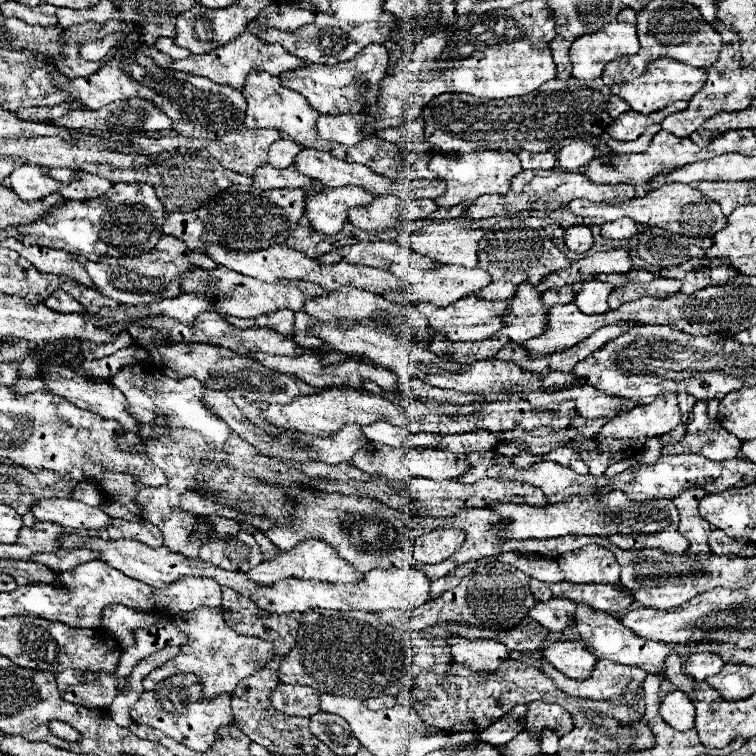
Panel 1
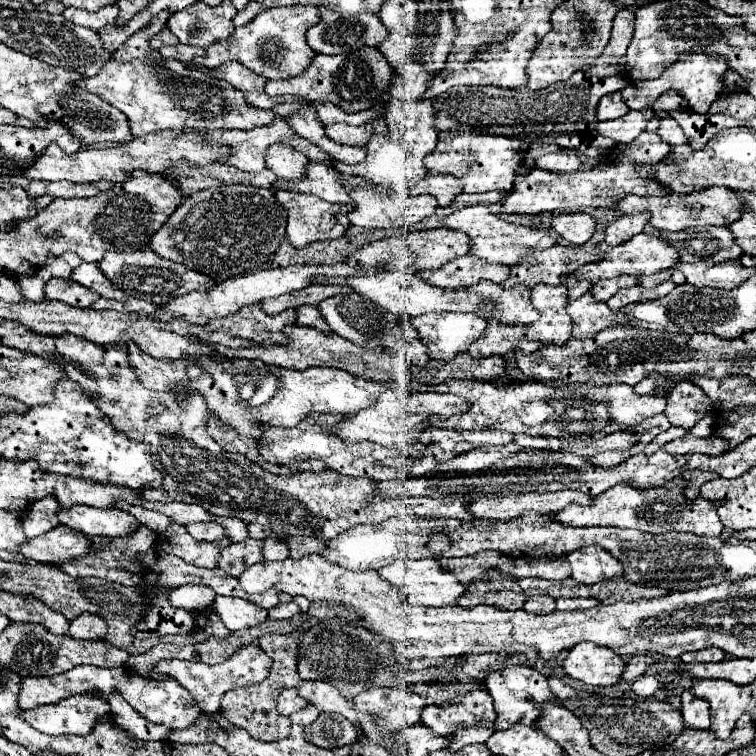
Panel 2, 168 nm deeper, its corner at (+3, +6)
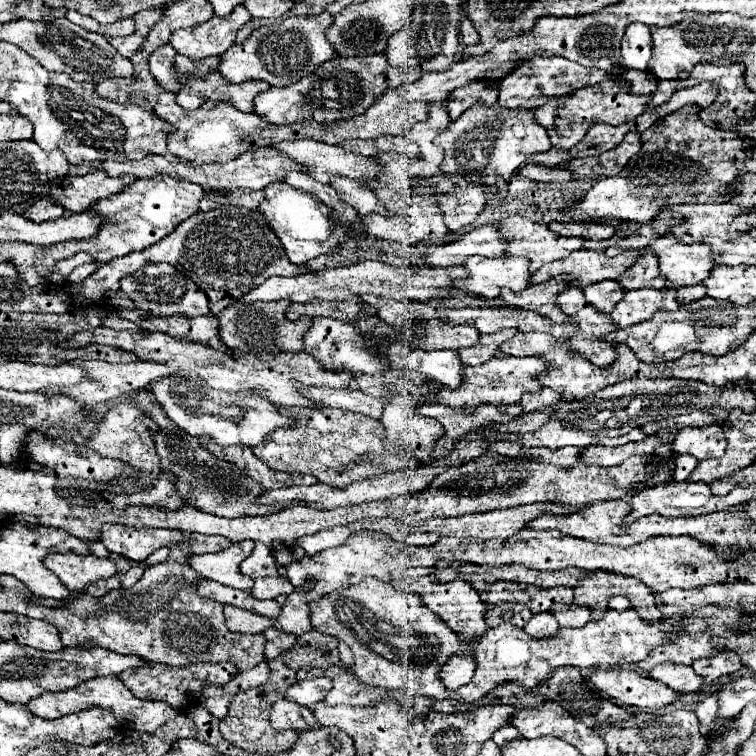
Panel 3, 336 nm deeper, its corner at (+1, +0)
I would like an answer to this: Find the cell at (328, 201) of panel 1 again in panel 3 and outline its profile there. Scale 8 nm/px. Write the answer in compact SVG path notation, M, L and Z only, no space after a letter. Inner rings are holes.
M286 182L268 184L264 188L264 192L266 192L266 198L260 204L260 212L272 224L272 228L274 228L276 236L280 238L292 264L306 264L308 260L312 260L320 254L328 254L348 240L350 232L346 232L346 228L342 228L332 218L330 208L326 208L326 204L322 204L322 200L314 198L312 194L290 188Z

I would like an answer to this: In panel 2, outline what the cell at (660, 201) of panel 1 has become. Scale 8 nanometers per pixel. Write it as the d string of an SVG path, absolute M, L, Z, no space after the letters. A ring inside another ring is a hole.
M706 188L700 192L692 194L672 194L672 196L660 196L660 198L638 198L638 196L628 196L618 202L616 206L622 214L636 214L636 212L650 212L650 224L656 230L668 230L668 232L678 232L678 230L688 230L688 228L704 228L704 226L728 226L736 222L736 218L742 218L742 208L744 200L728 190L728 188Z

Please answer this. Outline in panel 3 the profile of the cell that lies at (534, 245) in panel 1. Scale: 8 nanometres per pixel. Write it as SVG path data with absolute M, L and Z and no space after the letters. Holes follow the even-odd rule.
M574 250L570 256L544 264L536 274L530 276L532 282L546 282L556 276L566 276L568 288L586 288L600 280L616 280L626 268L632 266L632 260L638 252L622 252L614 258L596 250Z

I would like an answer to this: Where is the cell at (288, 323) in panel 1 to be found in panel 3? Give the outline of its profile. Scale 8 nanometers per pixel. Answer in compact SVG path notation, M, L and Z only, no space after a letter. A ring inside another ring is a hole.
M290 300L278 302L258 302L242 304L234 302L230 308L224 308L218 314L218 336L228 348L244 352L302 352L302 336L310 326L310 320L286 320L286 308Z

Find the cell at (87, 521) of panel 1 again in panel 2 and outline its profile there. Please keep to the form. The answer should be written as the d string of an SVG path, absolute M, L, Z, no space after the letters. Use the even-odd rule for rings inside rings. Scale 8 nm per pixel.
M74 506L70 510L60 508L58 518L62 524L86 534L86 536L104 536L118 538L134 534L142 524L124 510L96 510L90 506Z

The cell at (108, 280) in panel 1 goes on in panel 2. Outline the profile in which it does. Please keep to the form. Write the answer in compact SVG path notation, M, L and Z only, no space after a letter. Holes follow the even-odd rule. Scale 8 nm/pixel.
M150 248L136 250L136 252L130 252L130 254L108 252L98 266L104 272L104 276L108 280L112 280L128 296L134 296L134 298L140 298L140 300L146 300L146 302L152 302L152 304L158 304L158 306L168 304L170 300L174 300L178 296L184 296L192 290L204 292L204 290L208 290L208 286L214 286L214 282L208 276L202 276L200 272L188 270L184 264L176 264L176 262L166 260L166 258L160 258ZM136 268L140 268L140 270L136 270ZM148 268L158 268L164 274L146 274ZM138 272L142 272L142 274L138 274Z

